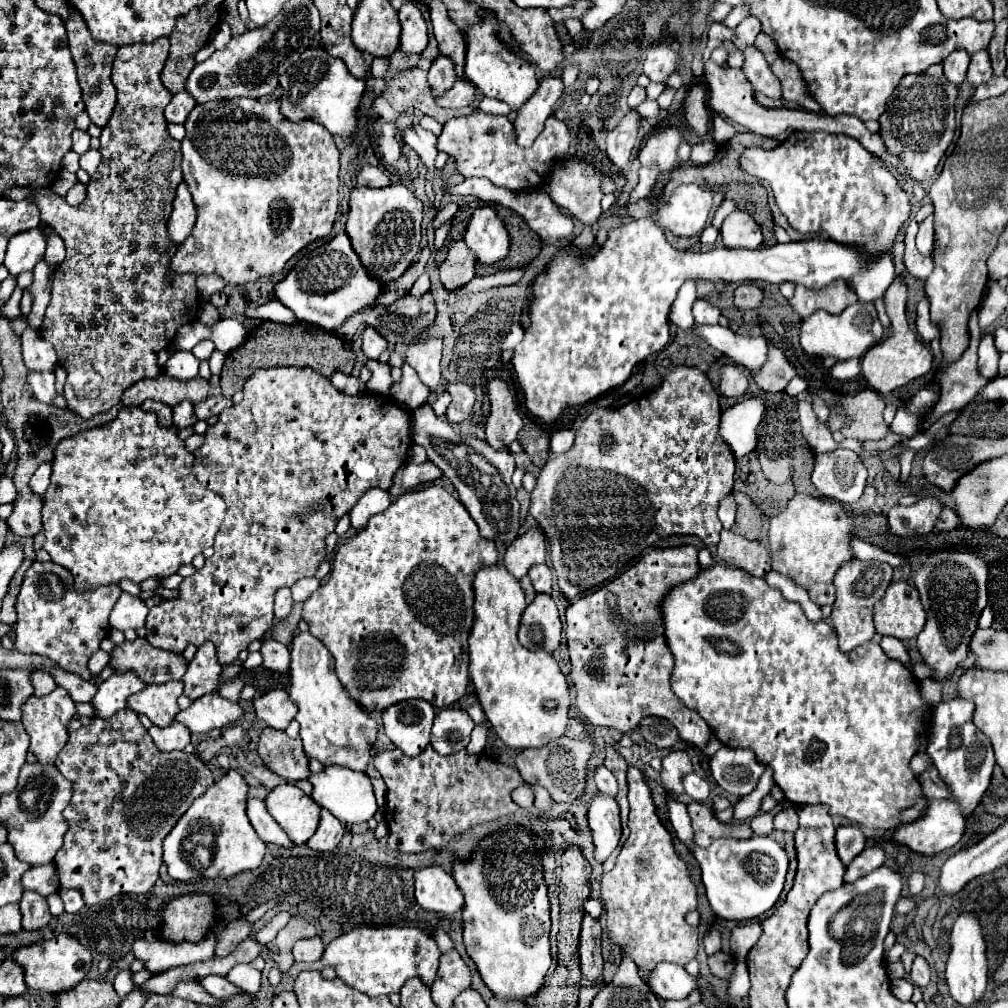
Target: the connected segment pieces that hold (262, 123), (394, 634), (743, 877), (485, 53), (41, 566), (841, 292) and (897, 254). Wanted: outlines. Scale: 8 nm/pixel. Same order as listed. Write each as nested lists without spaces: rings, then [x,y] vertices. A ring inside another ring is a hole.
[[[242,98],[234,100],[216,100],[216,102],[204,102],[196,104],[194,110],[190,112],[186,124],[186,138],[182,140],[182,174],[186,184],[190,186],[194,204],[198,208],[198,222],[194,226],[194,232],[178,246],[178,252],[172,258],[172,270],[176,272],[194,272],[194,274],[220,274],[228,284],[248,284],[254,282],[262,276],[270,274],[280,274],[284,264],[298,254],[304,246],[310,242],[328,236],[332,232],[332,224],[336,220],[338,212],[338,168],[340,168],[340,152],[334,144],[334,138],[328,130],[324,130],[320,124],[312,120],[304,120],[300,124],[294,124],[286,120],[280,112],[280,102],[270,100],[270,102],[254,102],[250,110],[242,108]]]
[[[432,484],[428,488],[406,492],[406,494],[398,496],[396,500],[392,500],[392,504],[384,512],[372,516],[364,530],[360,530],[358,534],[354,534],[352,538],[344,540],[338,546],[328,578],[304,602],[302,620],[310,626],[310,634],[314,634],[314,638],[324,642],[324,646],[330,650],[330,654],[336,660],[336,674],[338,674],[340,682],[344,684],[350,698],[354,702],[358,702],[362,708],[366,708],[366,710],[384,710],[390,704],[410,700],[410,698],[422,698],[422,700],[430,702],[436,708],[452,706],[454,702],[458,702],[466,694],[466,686],[470,682],[466,644],[468,644],[468,634],[470,634],[472,622],[474,622],[474,618],[472,618],[472,610],[474,610],[472,580],[474,580],[476,570],[480,570],[480,568],[484,568],[488,564],[496,564],[496,562],[498,562],[496,544],[492,540],[486,540],[484,536],[480,536],[478,526],[472,520],[472,516],[468,514],[468,510],[464,508],[464,504],[458,498],[454,498],[446,488]]]
[[[752,836],[748,840],[718,838],[708,848],[696,846],[692,854],[700,862],[706,896],[718,918],[722,920],[758,918],[778,902],[788,872],[788,854],[776,840],[768,836],[766,838]],[[756,852],[764,852],[764,856],[772,856],[772,864],[776,864],[776,872],[772,872],[772,880],[756,880],[756,872],[748,868],[748,856],[756,856]]]
[[[482,10],[478,14],[482,18],[482,24],[474,24],[464,32],[464,40],[466,40],[464,74],[484,96],[498,98],[502,102],[508,102],[512,106],[512,110],[520,110],[520,106],[538,88],[534,66],[530,62],[514,56],[508,50],[508,46],[502,40],[498,40],[498,20],[496,20],[494,12]]]
[[[32,562],[24,572],[20,594],[16,598],[16,642],[14,648],[22,654],[40,654],[66,672],[74,672],[84,680],[92,678],[88,670],[90,656],[100,648],[100,640],[110,634],[108,616],[116,598],[120,596],[120,586],[92,588],[92,592],[76,592],[74,578],[66,568],[54,562]]]
[[[834,280],[822,290],[810,290],[804,286],[796,286],[796,294],[790,300],[790,306],[800,314],[800,318],[810,316],[816,310],[826,310],[830,314],[840,314],[850,304],[858,300],[856,292],[848,286],[846,280]]]
[[[896,242],[894,248],[892,248],[892,260],[894,260],[894,266],[896,266],[896,274],[898,274],[898,276],[906,270],[902,258],[904,258],[904,244],[902,244],[902,242]]]

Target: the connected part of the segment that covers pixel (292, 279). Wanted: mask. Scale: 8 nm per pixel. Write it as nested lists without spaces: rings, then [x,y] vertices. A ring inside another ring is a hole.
[[[342,232],[324,246],[304,252],[304,256],[292,266],[292,270],[276,282],[274,298],[290,308],[298,320],[334,332],[348,316],[374,306],[382,290],[384,286],[364,270],[360,258],[350,246],[348,236]]]

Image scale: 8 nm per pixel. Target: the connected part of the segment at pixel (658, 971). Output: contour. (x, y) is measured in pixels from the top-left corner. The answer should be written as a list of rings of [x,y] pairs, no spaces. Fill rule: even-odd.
[[[660,964],[648,972],[650,990],[662,1000],[684,1000],[692,990],[698,988],[696,978],[678,964]]]

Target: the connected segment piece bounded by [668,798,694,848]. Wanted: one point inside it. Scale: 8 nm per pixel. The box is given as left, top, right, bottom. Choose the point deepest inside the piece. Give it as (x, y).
(679, 817)

